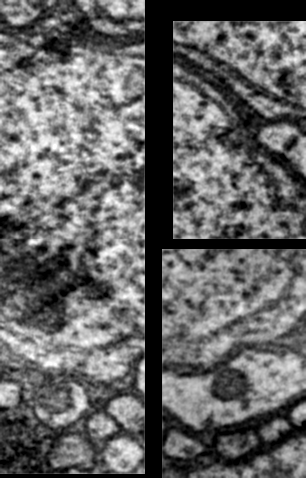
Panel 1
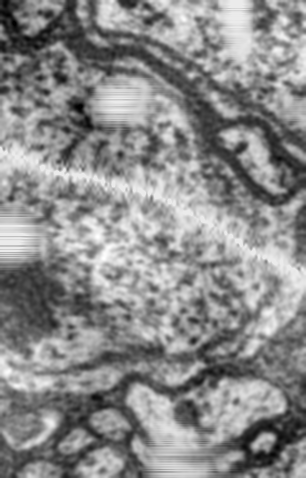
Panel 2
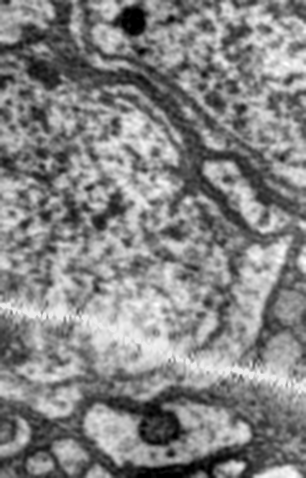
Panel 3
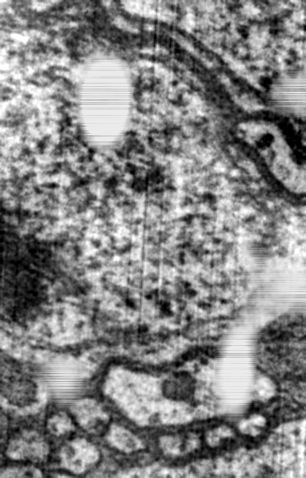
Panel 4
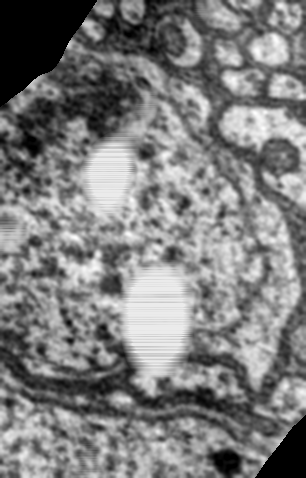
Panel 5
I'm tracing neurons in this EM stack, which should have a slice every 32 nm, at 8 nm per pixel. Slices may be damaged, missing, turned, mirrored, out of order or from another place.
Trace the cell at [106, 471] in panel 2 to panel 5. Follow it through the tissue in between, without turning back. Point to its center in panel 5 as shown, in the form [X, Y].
[271, 49]

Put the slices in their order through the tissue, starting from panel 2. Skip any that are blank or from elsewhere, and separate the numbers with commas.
2, 4, 1, 3, 5

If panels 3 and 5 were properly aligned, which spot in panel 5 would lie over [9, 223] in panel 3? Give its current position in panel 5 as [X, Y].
[52, 187]

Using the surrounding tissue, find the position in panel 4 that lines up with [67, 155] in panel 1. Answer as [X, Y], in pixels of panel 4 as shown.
[66, 146]

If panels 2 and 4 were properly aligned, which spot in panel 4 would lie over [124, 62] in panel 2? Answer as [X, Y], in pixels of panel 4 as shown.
[152, 49]

